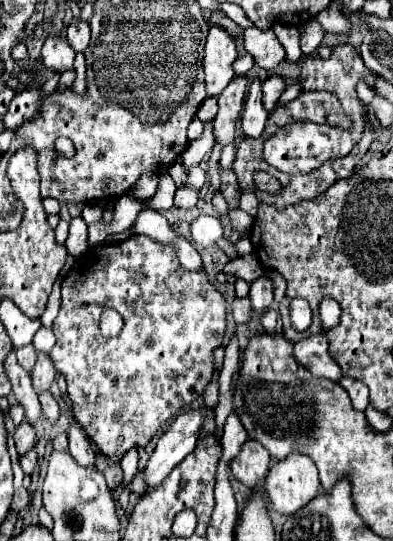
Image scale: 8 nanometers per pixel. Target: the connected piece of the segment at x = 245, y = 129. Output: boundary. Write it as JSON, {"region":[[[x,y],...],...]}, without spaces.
{"region":[[[255,79],[249,85],[249,95],[245,101],[245,109],[241,113],[241,135],[257,139],[265,129],[267,115],[269,113],[263,109],[263,103],[261,103],[261,81]]]}

